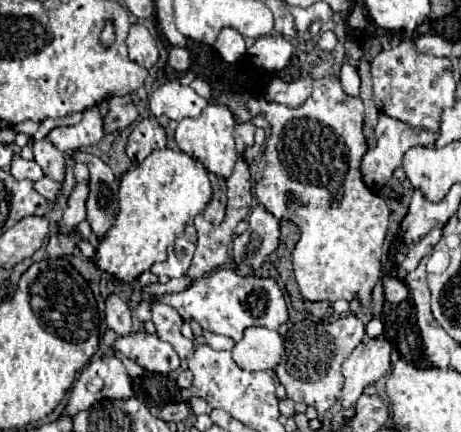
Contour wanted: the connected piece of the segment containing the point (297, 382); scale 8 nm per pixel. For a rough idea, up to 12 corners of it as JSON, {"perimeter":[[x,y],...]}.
{"perimeter":[[356,315],[296,321],[276,377],[324,415],[366,339]]}

